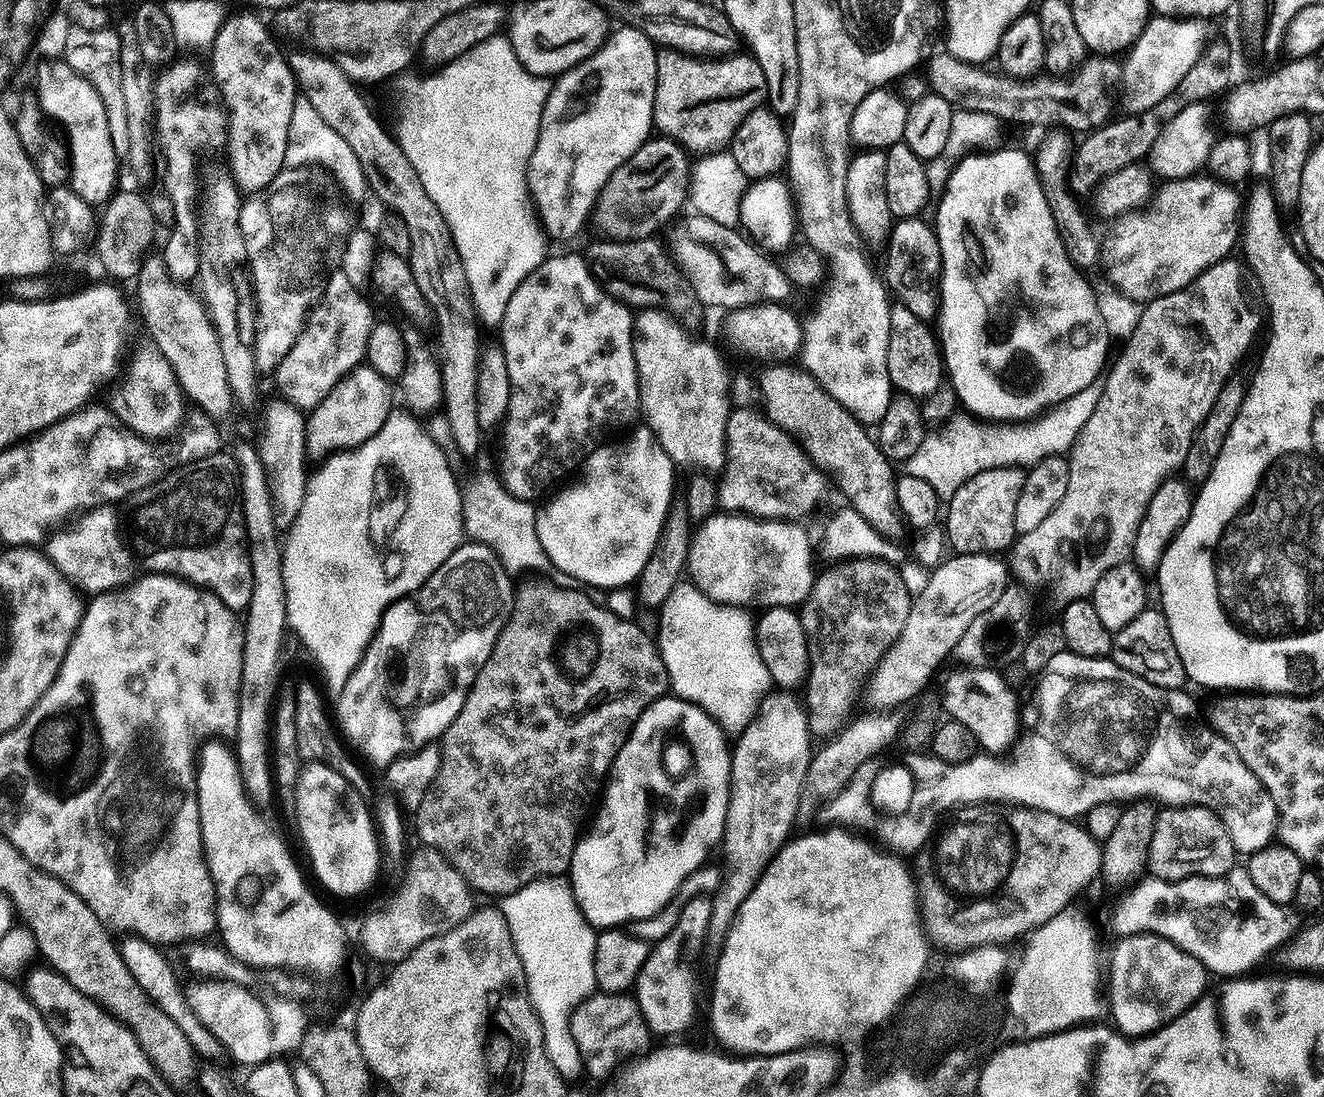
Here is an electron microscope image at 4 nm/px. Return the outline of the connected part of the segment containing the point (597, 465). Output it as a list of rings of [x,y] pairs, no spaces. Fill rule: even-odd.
[[[635,428],[627,433],[629,436],[625,440],[616,440],[613,444],[601,442],[584,459],[575,479],[568,482],[573,484],[565,483],[555,493],[557,496],[536,513],[538,542],[544,550],[546,560],[558,571],[565,572],[572,579],[569,581],[579,582],[581,585],[589,584],[584,585],[589,589],[620,588],[623,584],[635,585],[639,581],[650,554],[654,554],[654,546],[666,522],[668,507],[674,499],[672,483],[676,480],[677,469],[672,459],[666,454],[651,428]]]

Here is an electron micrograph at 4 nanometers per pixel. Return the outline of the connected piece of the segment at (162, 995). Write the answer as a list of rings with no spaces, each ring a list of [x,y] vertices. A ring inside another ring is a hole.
[[[128,936],[121,939],[118,947],[130,974],[134,974],[134,982],[138,982],[138,986],[142,986],[142,990],[146,990],[146,994],[158,1006],[158,1010],[162,1010],[162,1014],[166,1014],[166,1018],[170,1018],[170,1022],[174,1022],[174,1026],[178,1026],[178,1030],[182,1030],[182,1034],[186,1034],[197,1057],[201,1061],[228,1060],[230,1055],[222,1046],[222,1042],[218,1042],[218,1038],[214,1034],[210,1034],[210,1030],[206,1030],[206,1026],[202,1026],[202,1022],[198,1022],[198,1014],[194,1014],[194,1010],[190,1010],[185,985],[183,983],[180,985],[180,980],[176,977],[171,962],[160,953],[163,951],[140,936]]]

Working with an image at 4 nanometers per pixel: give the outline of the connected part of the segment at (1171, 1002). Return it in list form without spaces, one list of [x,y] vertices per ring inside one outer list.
[[[1137,934],[1117,939],[1116,949],[1112,952],[1112,970],[1110,972],[1110,982],[1107,981],[1112,994],[1112,1020],[1119,1031],[1129,1038],[1137,1036],[1148,1036],[1151,1032],[1157,1032],[1159,1028],[1165,1028],[1174,1018],[1178,1018],[1188,1008],[1192,1007],[1201,996],[1205,995],[1209,987],[1210,973],[1207,968],[1198,962],[1186,950],[1174,946],[1161,936],[1149,936],[1147,934]]]

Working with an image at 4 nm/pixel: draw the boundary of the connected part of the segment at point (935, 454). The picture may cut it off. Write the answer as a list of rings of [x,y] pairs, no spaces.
[[[1103,383],[1091,384],[1086,386],[1086,390],[1078,390],[1078,394],[1066,398],[1060,404],[1051,405],[1047,410],[1019,422],[989,422],[972,414],[964,414],[968,416],[953,414],[937,427],[940,428],[937,432],[929,431],[925,435],[922,446],[918,446],[918,450],[914,450],[914,454],[910,454],[908,460],[903,461],[903,471],[909,476],[930,482],[930,486],[934,486],[934,490],[941,498],[950,498],[966,482],[970,482],[974,474],[982,474],[982,470],[1031,466],[1047,456],[1065,455],[1078,438],[1082,426],[1086,426],[1086,418],[1094,414],[1094,406],[1098,406],[1098,398],[1103,389]]]

